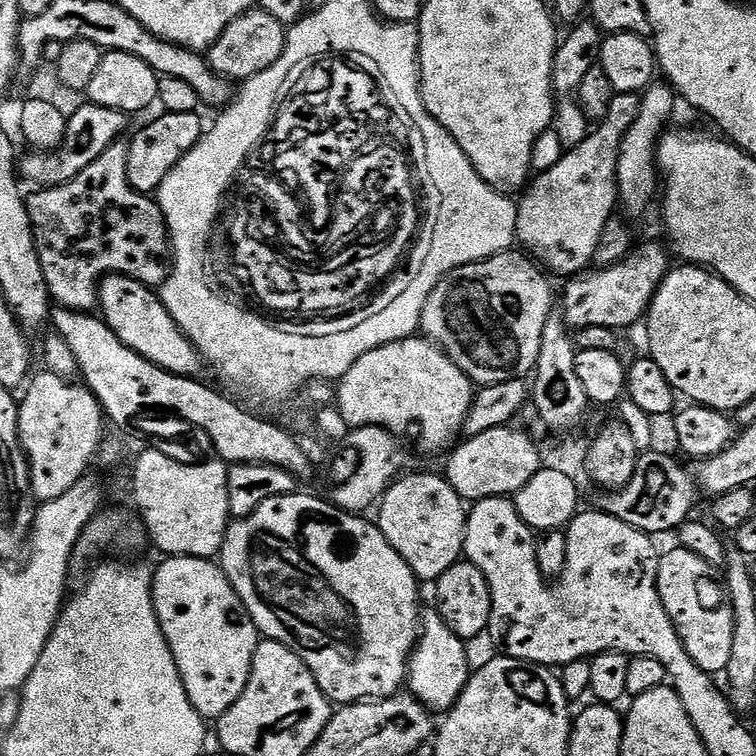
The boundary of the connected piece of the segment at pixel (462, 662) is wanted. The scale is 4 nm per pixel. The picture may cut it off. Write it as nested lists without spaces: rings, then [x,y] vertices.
[[[425,611],[422,616],[422,631],[408,660],[406,688],[417,700],[421,700],[425,708],[436,714],[444,714],[456,705],[457,698],[468,685],[470,667],[468,668],[468,652],[464,649],[467,648],[465,641],[454,634],[450,626],[446,626],[439,611],[431,611]]]

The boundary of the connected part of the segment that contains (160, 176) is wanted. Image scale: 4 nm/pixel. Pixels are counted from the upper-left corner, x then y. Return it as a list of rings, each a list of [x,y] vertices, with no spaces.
[[[199,111],[186,114],[174,114],[164,112],[157,120],[152,120],[133,140],[127,141],[128,161],[126,162],[126,174],[130,178],[130,186],[134,190],[145,194],[155,194],[166,182],[166,178],[182,162],[182,158],[196,144],[199,144],[205,131],[206,124],[200,121]]]

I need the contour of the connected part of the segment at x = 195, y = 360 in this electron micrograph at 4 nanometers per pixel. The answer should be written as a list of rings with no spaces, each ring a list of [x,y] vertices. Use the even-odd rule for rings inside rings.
[[[105,276],[100,283],[98,308],[104,323],[114,330],[114,334],[118,334],[123,344],[130,346],[130,350],[168,372],[179,376],[197,375],[196,371],[202,365],[200,352],[192,345],[190,338],[180,331],[159,295],[149,285],[129,276]]]

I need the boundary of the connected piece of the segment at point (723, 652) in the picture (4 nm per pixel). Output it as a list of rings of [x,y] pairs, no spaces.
[[[676,546],[673,552],[664,552],[660,558],[656,585],[662,598],[662,606],[672,619],[676,633],[686,646],[686,654],[703,672],[723,673],[730,662],[730,650],[734,646],[734,614],[725,606],[726,592],[716,581],[717,573],[698,554]]]

